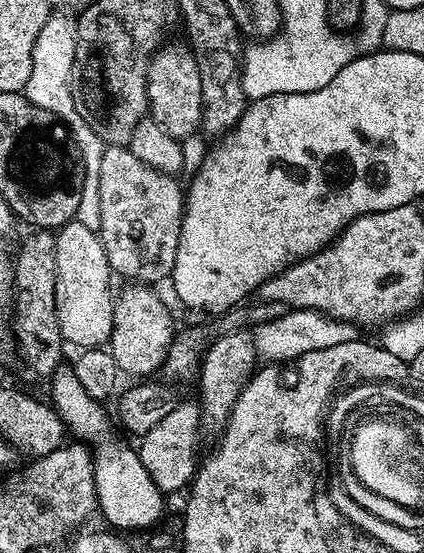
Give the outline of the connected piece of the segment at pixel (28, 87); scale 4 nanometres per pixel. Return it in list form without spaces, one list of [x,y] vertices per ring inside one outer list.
[[[43,32],[37,38],[37,47],[33,50],[31,76],[27,80],[23,93],[26,98],[31,100],[31,104],[51,112],[60,125],[62,122],[69,129],[69,134],[73,137],[73,142],[77,145],[77,150],[81,153],[82,160],[85,161],[85,166],[83,165],[81,199],[79,200],[76,221],[82,222],[87,228],[98,231],[100,228],[99,172],[103,143],[101,137],[89,127],[87,120],[83,120],[83,116],[79,116],[79,112],[75,108],[75,100],[73,99],[74,87],[71,85],[71,75],[75,70],[73,56],[74,35],[72,33],[49,33]]]

